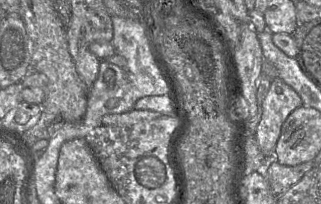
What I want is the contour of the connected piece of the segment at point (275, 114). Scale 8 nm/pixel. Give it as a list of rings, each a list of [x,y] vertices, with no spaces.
[[[280,77],[272,79],[263,101],[263,113],[255,134],[261,151],[269,159],[273,158],[282,124],[292,111],[302,105],[301,97],[293,88]]]

